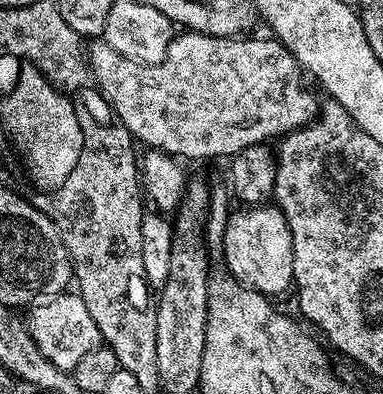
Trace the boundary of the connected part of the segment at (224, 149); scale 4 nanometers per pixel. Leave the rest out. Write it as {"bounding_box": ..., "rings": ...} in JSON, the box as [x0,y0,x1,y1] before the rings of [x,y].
{"bounding_box":[87,31,319,161],"rings":[[[181,31],[174,36],[173,42],[167,47],[165,57],[162,61],[158,61],[156,65],[145,65],[141,61],[135,59],[127,59],[123,55],[119,55],[119,51],[115,51],[115,47],[111,47],[104,39],[93,39],[87,45],[87,60],[89,68],[93,71],[93,78],[97,80],[97,88],[101,90],[103,97],[107,99],[107,103],[115,111],[115,115],[119,115],[119,119],[123,123],[123,127],[127,127],[127,131],[138,142],[141,141],[153,151],[168,153],[170,157],[178,159],[186,159],[190,157],[193,161],[205,161],[208,157],[225,157],[231,159],[239,151],[243,151],[252,145],[260,145],[268,142],[268,137],[280,138],[293,130],[300,129],[301,126],[308,125],[318,115],[319,98],[301,82],[303,78],[303,70],[298,65],[295,55],[282,41],[270,39],[264,41],[261,37],[253,37],[254,35],[245,35],[239,37],[212,37],[211,35],[203,35],[202,33],[194,33],[192,31]]]}

